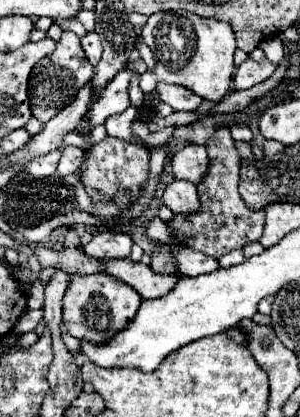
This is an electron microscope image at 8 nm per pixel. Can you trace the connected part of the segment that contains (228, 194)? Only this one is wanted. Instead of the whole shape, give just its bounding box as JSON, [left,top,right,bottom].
[151,127,265,275]

